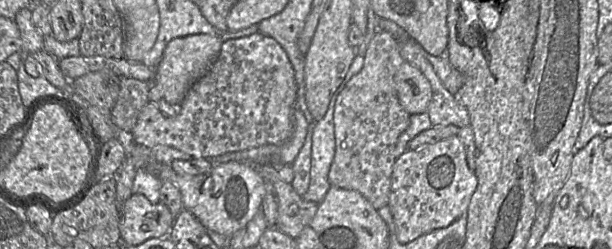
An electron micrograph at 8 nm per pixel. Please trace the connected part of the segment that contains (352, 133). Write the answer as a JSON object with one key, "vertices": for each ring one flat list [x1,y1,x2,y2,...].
{"vertices":[[378,30,368,44,362,69,348,81,335,102,336,145,329,183,358,191,376,210,389,203,395,144,410,123,410,114,401,106,394,83,395,73,404,61,392,35]]}

